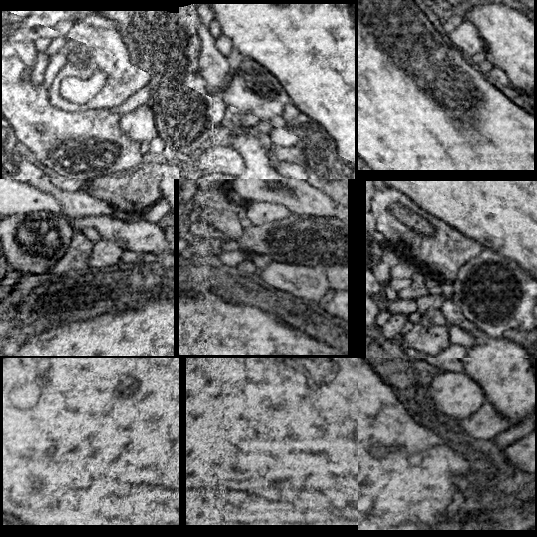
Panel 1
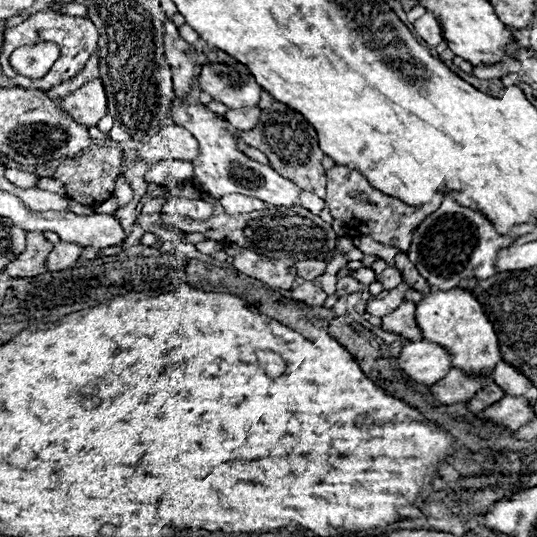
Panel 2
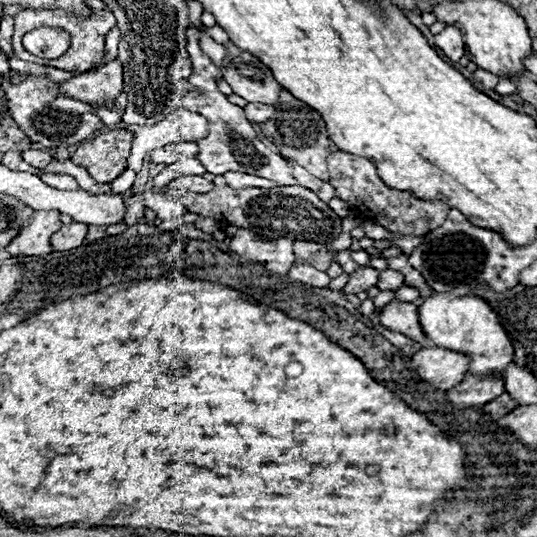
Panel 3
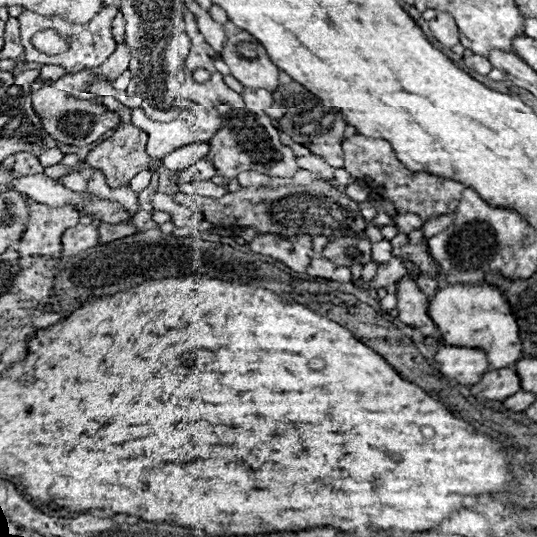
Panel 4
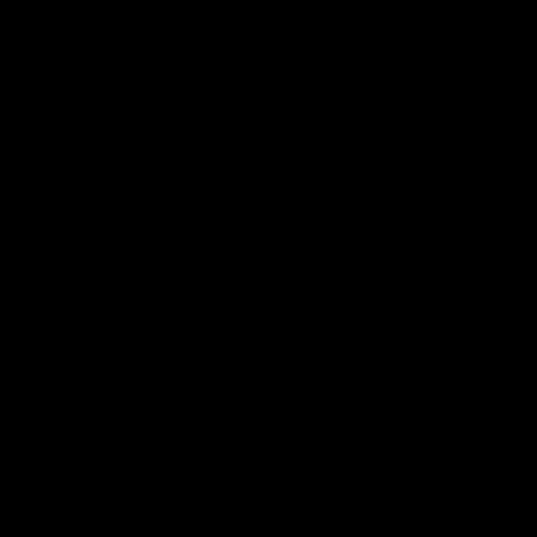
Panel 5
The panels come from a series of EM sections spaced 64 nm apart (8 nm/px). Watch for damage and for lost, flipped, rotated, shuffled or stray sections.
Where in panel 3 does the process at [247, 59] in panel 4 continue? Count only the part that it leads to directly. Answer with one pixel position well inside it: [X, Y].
[247, 75]

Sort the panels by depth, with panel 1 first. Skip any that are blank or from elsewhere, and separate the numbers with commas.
1, 2, 3, 4

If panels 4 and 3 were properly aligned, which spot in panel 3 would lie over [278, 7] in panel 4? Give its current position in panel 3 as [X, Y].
[285, 30]

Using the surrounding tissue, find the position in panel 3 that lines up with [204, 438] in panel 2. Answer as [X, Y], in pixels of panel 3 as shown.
[205, 430]

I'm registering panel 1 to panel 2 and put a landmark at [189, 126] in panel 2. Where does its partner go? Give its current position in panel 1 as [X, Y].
[236, 144]

